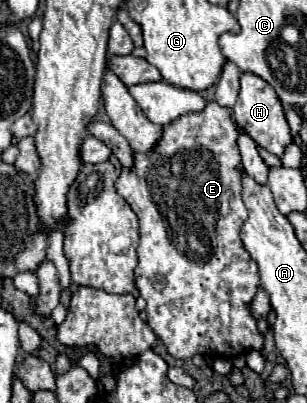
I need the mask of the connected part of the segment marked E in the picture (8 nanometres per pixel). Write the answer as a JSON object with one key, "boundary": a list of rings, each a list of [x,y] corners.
{"boundary":[[[210,101],[200,113],[188,113],[162,129],[158,143],[146,153],[134,153],[134,167],[122,169],[116,191],[132,207],[140,221],[136,287],[146,299],[148,325],[178,359],[196,353],[234,359],[252,349],[264,347],[264,335],[252,317],[252,299],[260,289],[258,267],[240,241],[240,227],[248,213],[242,203],[242,167],[236,151],[236,125],[232,111]]]}

